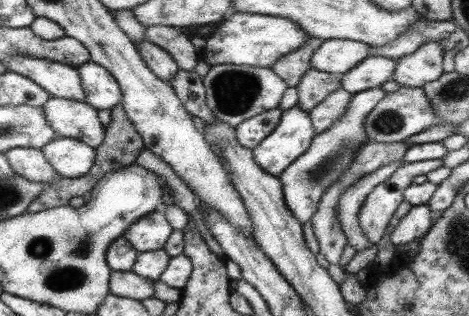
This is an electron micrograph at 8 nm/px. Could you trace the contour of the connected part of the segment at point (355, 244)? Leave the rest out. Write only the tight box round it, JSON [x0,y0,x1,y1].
[334,158,404,251]

